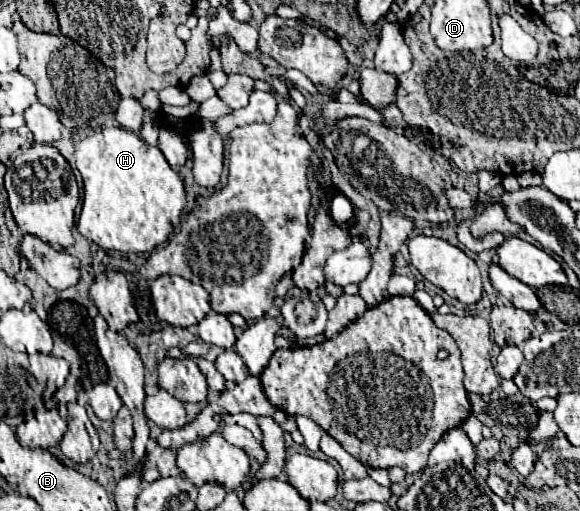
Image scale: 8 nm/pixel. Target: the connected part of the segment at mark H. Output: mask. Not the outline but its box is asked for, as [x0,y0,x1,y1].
[75,128,187,252]

